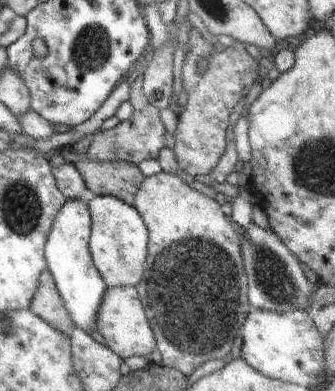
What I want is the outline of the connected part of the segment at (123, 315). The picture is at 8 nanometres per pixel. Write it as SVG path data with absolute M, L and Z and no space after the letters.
M137 287L108 288L96 317L96 328L106 340L106 346L116 352L123 361L133 356L146 358L157 349L156 339L148 324L145 309L142 308Z

